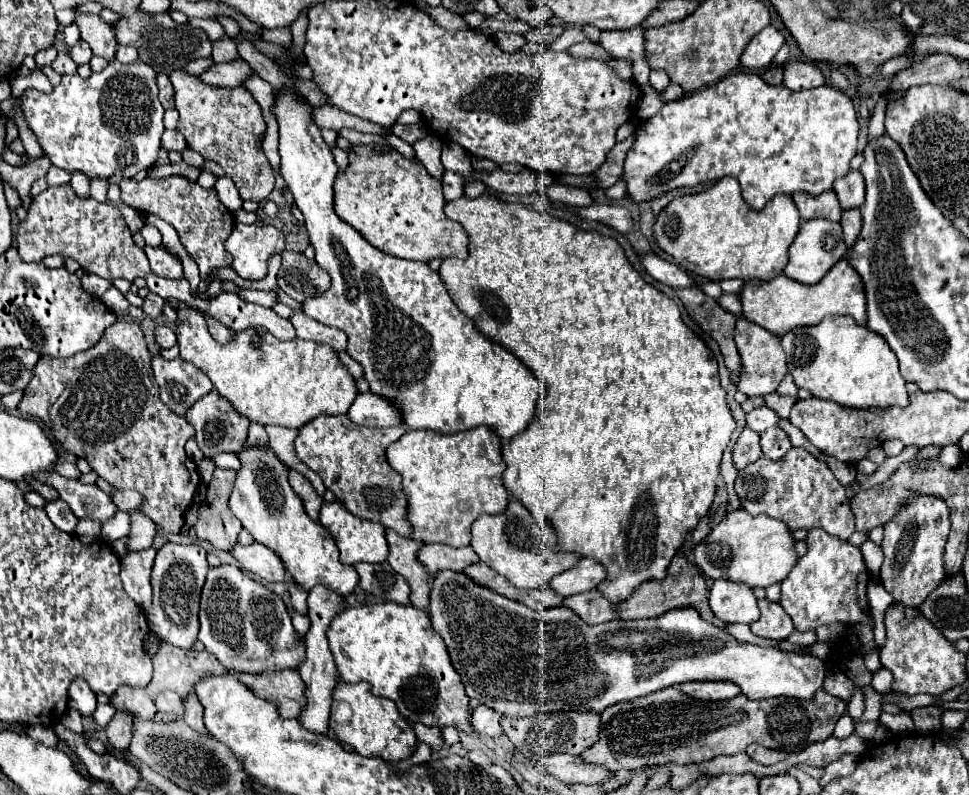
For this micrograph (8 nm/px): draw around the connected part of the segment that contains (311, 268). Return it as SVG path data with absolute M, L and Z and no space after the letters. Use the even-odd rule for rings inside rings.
M286 251L278 271L278 287L294 301L302 303L306 297L322 295L330 289L330 275L316 261L306 259L304 253Z

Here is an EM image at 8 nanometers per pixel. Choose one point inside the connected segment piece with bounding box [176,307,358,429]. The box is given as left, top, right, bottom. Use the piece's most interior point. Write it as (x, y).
(288, 383)

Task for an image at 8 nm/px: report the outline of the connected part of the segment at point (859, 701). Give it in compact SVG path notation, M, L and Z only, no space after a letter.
M856 687L852 701L850 701L850 715L852 715L852 719L860 719L862 713L864 713L864 697L862 697L862 689Z

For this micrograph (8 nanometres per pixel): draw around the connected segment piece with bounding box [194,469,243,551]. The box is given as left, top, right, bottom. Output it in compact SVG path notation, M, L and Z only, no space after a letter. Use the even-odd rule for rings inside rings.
M214 469L212 481L208 483L208 497L198 509L196 535L210 541L216 549L230 551L236 545L238 533L243 526L228 509L228 493L234 485L234 471Z

